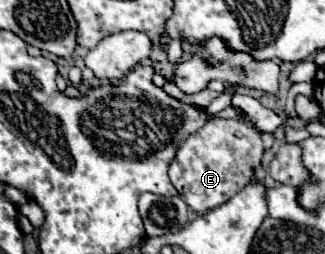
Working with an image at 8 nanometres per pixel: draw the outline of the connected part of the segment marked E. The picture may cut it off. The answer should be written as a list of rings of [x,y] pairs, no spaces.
[[[214,119],[180,145],[170,165],[170,181],[188,207],[196,213],[206,213],[208,209],[224,205],[248,185],[248,179],[260,169],[262,155],[262,139],[252,127],[234,119]]]

